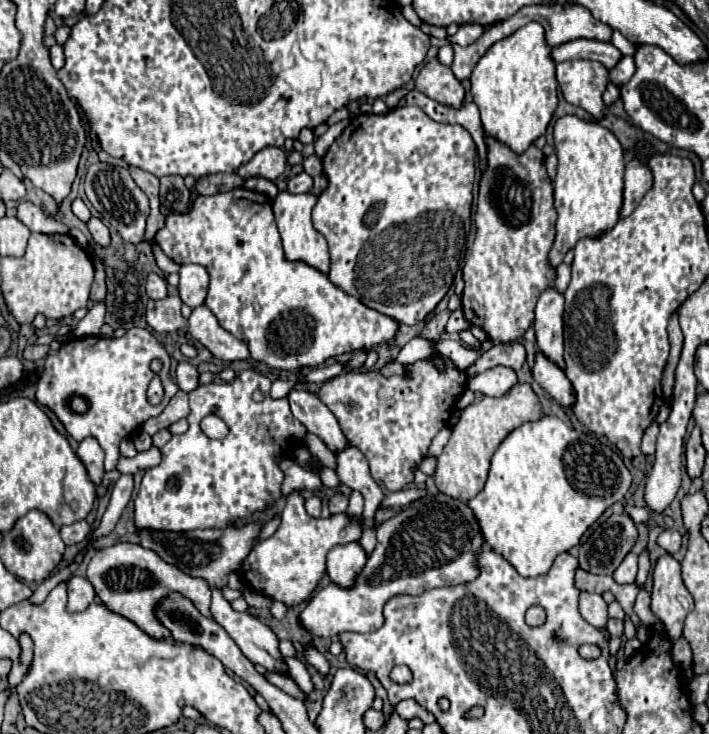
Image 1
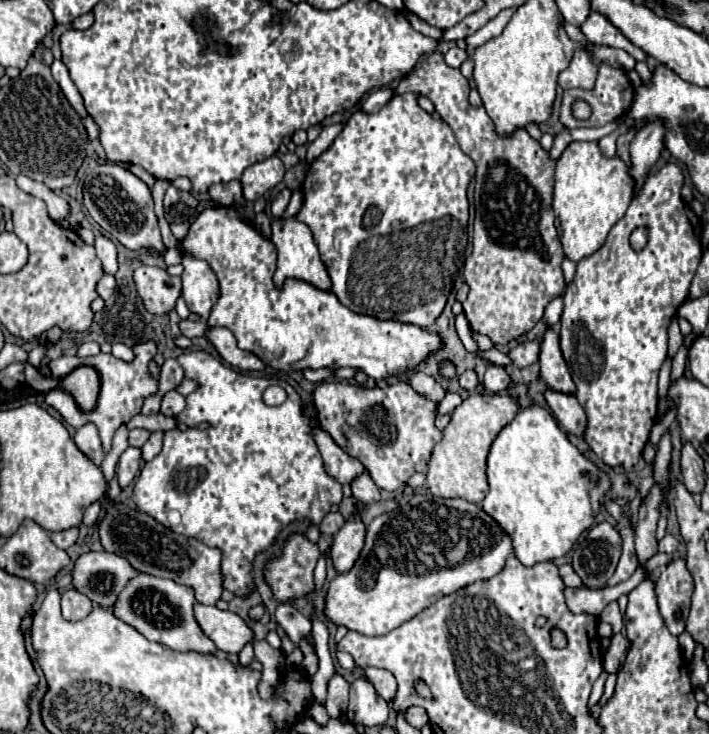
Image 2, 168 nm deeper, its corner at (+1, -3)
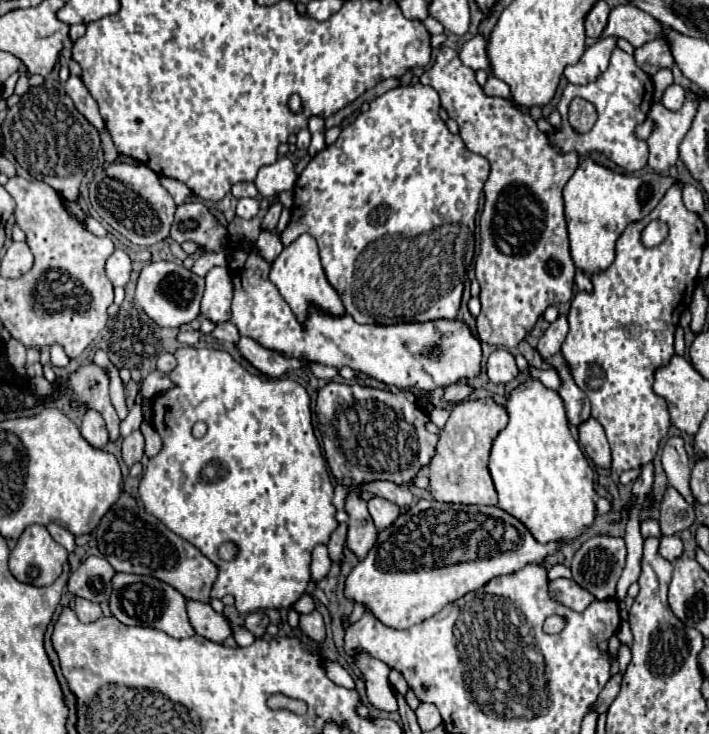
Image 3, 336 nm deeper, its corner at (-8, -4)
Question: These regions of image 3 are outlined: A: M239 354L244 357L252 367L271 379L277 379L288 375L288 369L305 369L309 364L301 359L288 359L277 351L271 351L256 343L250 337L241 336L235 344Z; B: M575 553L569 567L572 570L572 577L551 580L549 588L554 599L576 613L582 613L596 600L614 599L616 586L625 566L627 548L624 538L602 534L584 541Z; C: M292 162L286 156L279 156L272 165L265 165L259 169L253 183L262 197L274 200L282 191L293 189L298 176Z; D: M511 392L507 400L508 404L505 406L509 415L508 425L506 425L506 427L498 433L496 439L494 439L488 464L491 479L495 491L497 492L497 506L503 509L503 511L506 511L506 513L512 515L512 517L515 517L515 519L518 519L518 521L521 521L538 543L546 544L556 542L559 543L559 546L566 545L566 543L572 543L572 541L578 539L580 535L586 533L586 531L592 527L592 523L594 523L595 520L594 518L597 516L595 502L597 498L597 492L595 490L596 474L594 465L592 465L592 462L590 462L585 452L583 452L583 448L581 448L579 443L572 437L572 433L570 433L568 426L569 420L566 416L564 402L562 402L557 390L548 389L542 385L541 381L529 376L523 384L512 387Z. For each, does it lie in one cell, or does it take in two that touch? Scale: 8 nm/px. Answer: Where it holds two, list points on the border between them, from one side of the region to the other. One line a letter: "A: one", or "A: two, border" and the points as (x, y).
A: one
B: two, border (570, 578), (588, 590), (597, 599)
C: one
D: one

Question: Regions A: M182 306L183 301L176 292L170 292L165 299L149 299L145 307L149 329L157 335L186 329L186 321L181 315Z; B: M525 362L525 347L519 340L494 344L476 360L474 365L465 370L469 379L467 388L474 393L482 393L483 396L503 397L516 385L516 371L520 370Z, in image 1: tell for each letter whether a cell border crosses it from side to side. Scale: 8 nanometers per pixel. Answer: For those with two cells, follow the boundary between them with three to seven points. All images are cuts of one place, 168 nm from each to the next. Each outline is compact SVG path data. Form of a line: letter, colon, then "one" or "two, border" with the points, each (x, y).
A: one
B: two, border (515, 372), (509, 366), (499, 365), (478, 372), (469, 379)

